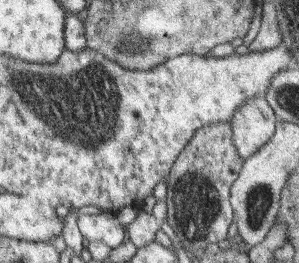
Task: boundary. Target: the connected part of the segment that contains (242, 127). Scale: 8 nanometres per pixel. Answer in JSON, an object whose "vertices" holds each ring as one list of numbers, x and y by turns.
{"vertices":[[264,96,241,105,230,121,233,144,242,160,258,152,274,135,278,117]]}

